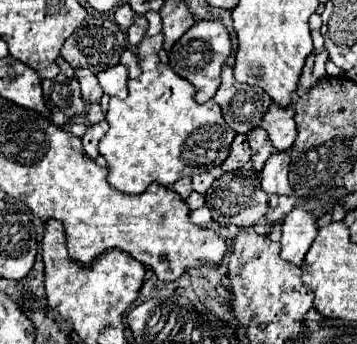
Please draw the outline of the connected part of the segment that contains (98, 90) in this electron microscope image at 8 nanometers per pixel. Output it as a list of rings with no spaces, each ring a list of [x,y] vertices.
[[[87,68],[75,70],[75,78],[77,78],[79,84],[81,84],[81,94],[83,94],[83,100],[85,100],[85,102],[95,104],[95,102],[101,100],[103,88],[99,86],[97,76],[95,76],[91,70],[87,70]]]

